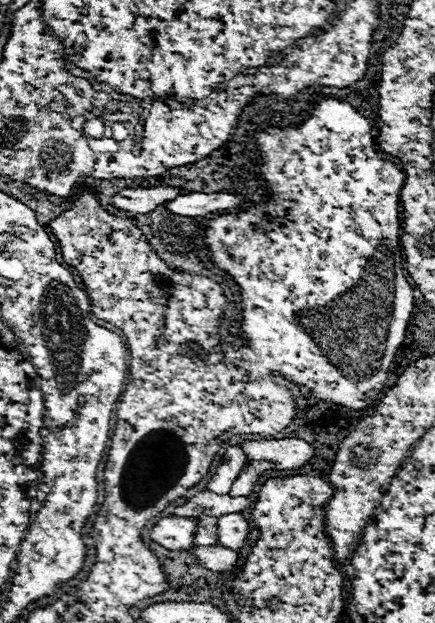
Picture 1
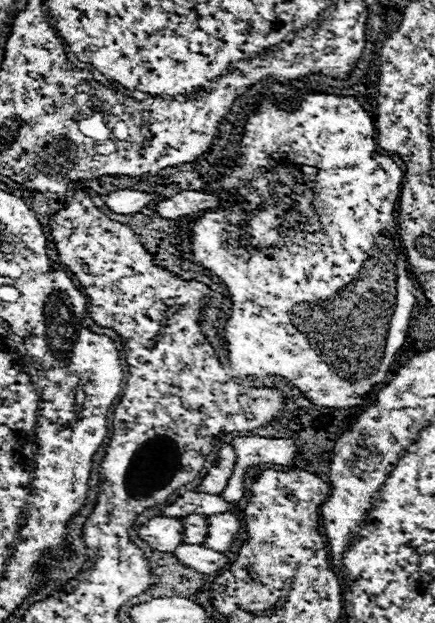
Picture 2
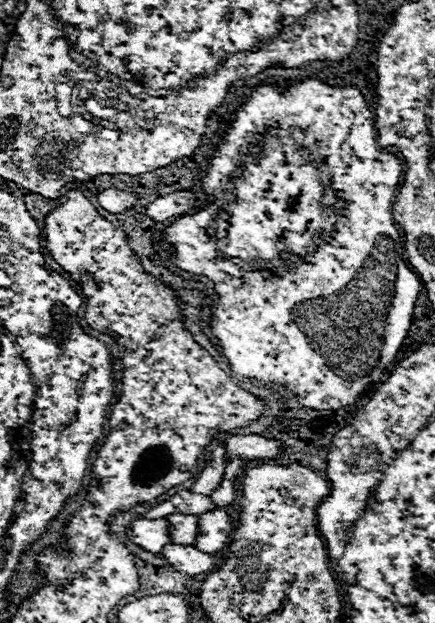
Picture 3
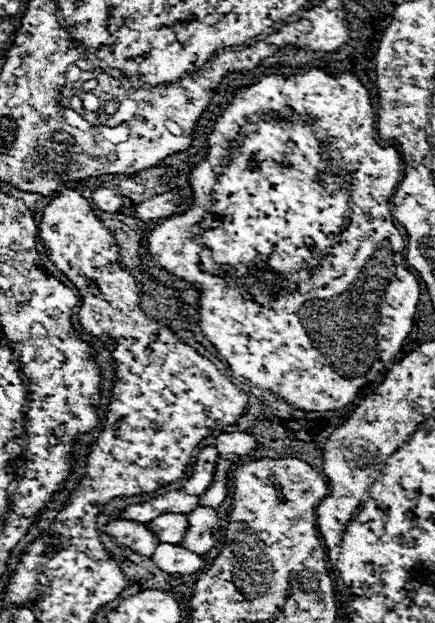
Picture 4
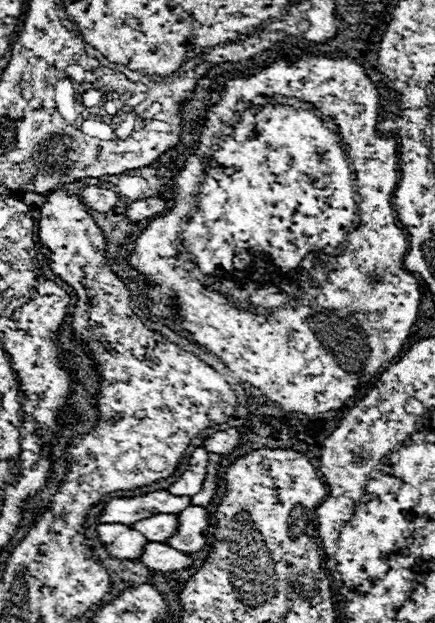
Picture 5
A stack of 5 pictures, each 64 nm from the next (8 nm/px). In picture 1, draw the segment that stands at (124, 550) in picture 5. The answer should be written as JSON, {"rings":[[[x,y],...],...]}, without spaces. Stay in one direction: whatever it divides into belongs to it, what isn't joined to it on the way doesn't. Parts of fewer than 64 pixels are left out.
{"rings":[[[168,516],[160,518],[152,528],[150,528],[150,540],[160,544],[166,550],[182,550],[190,548],[194,542],[194,530],[196,530],[196,520],[178,520],[178,516]]]}

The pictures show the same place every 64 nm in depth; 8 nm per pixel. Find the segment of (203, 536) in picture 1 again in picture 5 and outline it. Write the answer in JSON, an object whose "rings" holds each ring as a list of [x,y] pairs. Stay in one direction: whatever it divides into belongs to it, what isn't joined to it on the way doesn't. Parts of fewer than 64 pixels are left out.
{"rings":[[[166,514],[164,516],[150,516],[146,520],[136,522],[130,528],[142,532],[148,542],[162,542],[162,540],[166,540],[166,538],[170,538],[174,534],[176,516],[166,516]]]}

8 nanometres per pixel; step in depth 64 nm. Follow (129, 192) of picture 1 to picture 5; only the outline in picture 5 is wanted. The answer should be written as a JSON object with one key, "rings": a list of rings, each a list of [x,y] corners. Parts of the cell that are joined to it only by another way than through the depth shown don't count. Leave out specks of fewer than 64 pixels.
{"rings":[[[84,186],[80,190],[78,198],[82,200],[82,204],[88,210],[94,210],[94,212],[110,212],[118,202],[116,192],[112,192],[108,188],[98,188],[98,186]]]}

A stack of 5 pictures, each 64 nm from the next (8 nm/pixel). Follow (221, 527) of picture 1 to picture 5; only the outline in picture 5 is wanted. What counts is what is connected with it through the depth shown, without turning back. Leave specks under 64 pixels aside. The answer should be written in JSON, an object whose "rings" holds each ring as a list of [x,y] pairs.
{"rings":[[[190,506],[178,512],[178,530],[174,536],[164,540],[164,544],[180,552],[196,552],[208,544],[210,534],[210,514],[204,506]]]}

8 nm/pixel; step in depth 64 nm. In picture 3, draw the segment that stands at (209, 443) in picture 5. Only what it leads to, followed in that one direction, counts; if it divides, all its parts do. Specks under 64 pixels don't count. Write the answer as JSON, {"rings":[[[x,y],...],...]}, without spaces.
{"rings":[[[232,434],[222,440],[226,454],[236,460],[256,460],[256,458],[276,458],[280,444],[276,440],[266,440],[258,434]]]}

